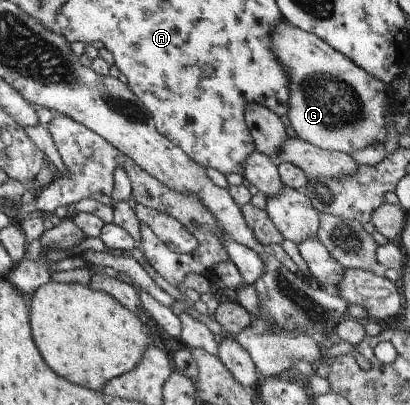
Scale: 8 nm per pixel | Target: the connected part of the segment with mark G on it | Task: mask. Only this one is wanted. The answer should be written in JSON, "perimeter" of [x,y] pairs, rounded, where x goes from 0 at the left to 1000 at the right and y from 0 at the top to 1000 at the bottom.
{"perimeter":[[[693,47],[668,64],[661,94],[661,119],[705,200],[705,267],[698,284],[732,343],[788,370],[846,380],[912,351],[937,356],[941,348],[941,272],[951,269],[956,247],[941,232],[939,205],[907,190],[837,131],[800,111],[795,101],[763,81],[717,67]]]}

